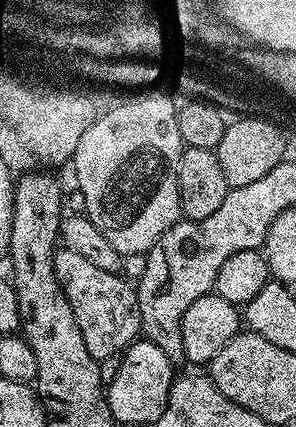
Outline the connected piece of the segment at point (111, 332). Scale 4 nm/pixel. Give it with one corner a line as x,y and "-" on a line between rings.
66,248
56,249
53,256
53,272
65,292
65,300
69,300
69,308
73,308
73,316
77,316
77,328
81,328
85,348
89,348
89,356
93,356
96,362
100,363
106,357
122,355
123,351
140,337
139,295
136,287
124,278
122,273
105,272
105,268
97,268
97,264
85,260
85,256

